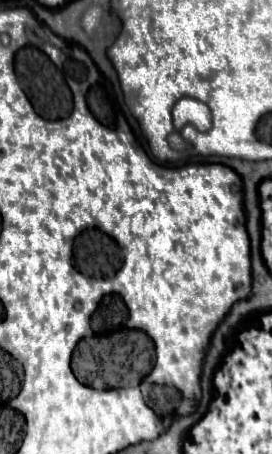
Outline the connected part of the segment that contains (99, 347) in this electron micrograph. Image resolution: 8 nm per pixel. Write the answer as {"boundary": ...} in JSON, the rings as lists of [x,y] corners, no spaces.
{"boundary":[[[116,331],[112,335],[92,335],[78,343],[72,355],[76,379],[94,389],[116,389],[138,385],[154,367],[154,343],[142,331]]]}

